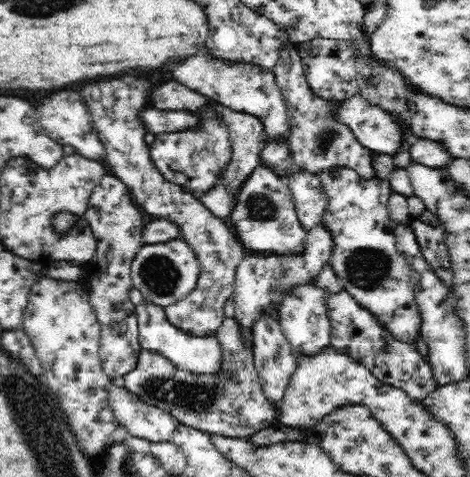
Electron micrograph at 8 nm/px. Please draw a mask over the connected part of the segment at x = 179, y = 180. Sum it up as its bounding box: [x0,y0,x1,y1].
[151,106,233,194]

